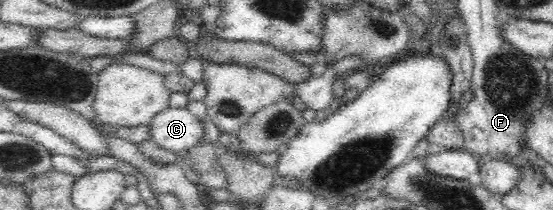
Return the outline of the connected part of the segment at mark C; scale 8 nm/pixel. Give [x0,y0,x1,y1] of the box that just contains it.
[147,108,204,154]

